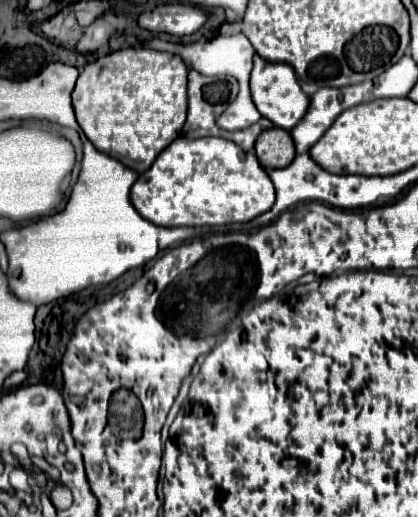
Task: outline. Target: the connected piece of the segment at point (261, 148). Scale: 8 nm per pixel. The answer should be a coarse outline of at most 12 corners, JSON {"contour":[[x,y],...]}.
{"contour":[[287,130],[259,134],[255,154],[265,170],[285,168],[295,158]]}

